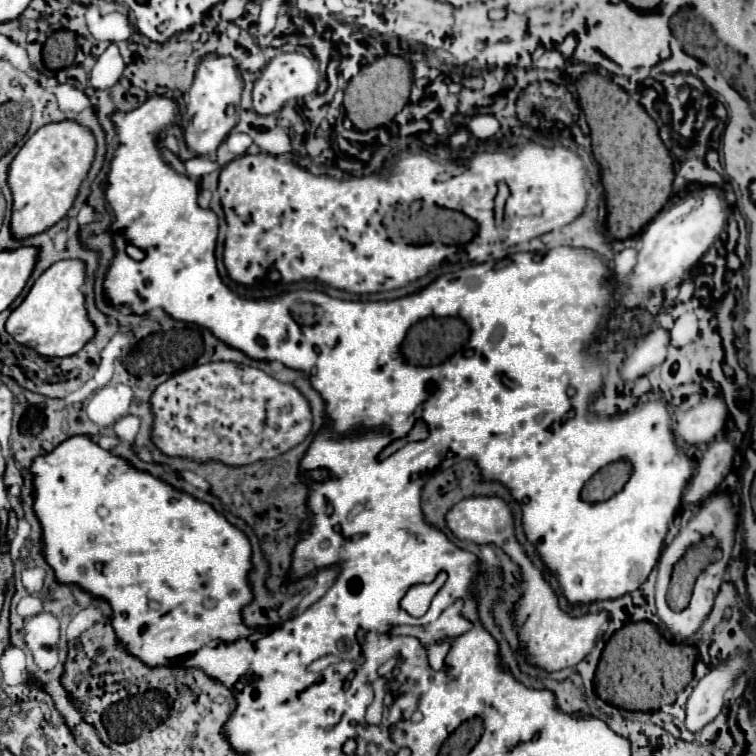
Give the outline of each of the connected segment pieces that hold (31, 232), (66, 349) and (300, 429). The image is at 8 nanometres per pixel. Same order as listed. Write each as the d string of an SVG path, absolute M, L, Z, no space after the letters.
M76 121L44 125L24 143L8 167L8 187L14 199L10 219L12 239L28 239L44 233L66 217L94 161L94 151L96 141L92 133Z
M76 259L58 261L48 267L32 285L26 299L10 313L6 333L20 345L30 347L42 357L76 355L92 337L94 325L88 319L84 305L84 263Z
M220 361L196 365L188 371L166 379L150 395L152 411L152 443L168 457L186 457L196 463L220 461L228 467L242 467L264 459L274 459L300 441L312 429L312 413L304 395L286 383L276 381L258 367Z

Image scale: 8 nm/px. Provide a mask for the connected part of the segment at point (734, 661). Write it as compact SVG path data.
M740 653L730 657L720 667L712 669L700 683L694 687L686 703L686 729L692 733L702 731L710 721L716 719L724 705L724 693L734 685L740 671L744 671L748 655Z

